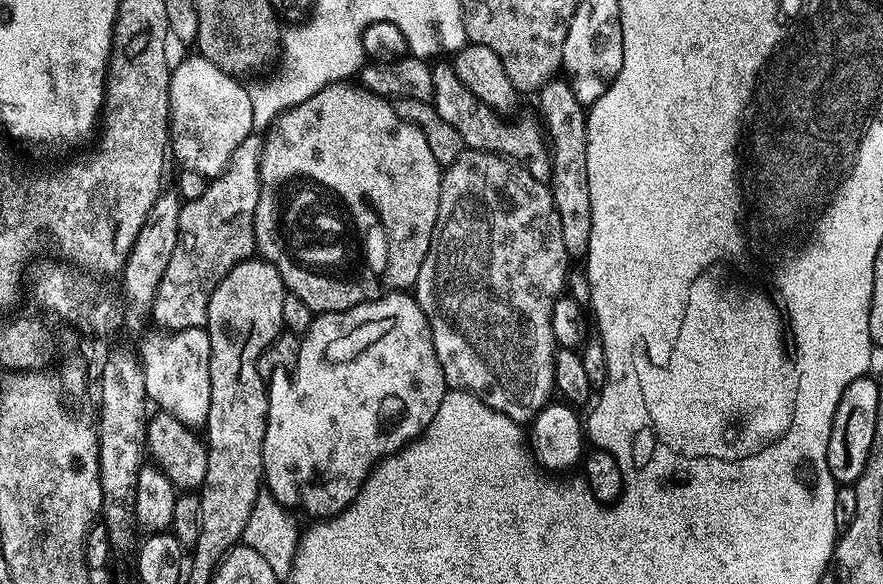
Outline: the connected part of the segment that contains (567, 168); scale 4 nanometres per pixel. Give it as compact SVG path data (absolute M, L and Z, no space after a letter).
M553 78L538 89L540 96L539 117L542 119L542 128L546 133L547 143L550 145L552 167L550 169L550 187L554 206L558 210L558 218L562 218L562 242L566 242L566 250L573 261L583 261L588 255L590 246L590 186L586 178L586 142L588 141L588 117L585 105L578 102L574 90L568 85L567 79Z

